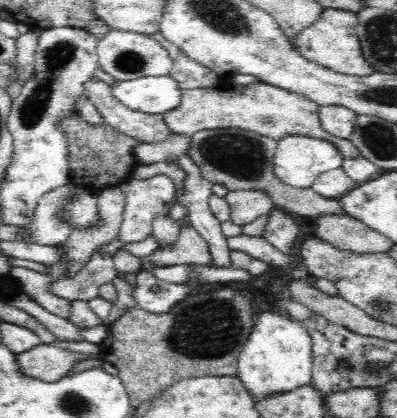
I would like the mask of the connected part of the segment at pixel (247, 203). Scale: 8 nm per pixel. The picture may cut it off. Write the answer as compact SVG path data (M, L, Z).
M260 190L229 191L224 198L230 207L230 221L236 225L246 226L264 215L270 216L275 203Z

